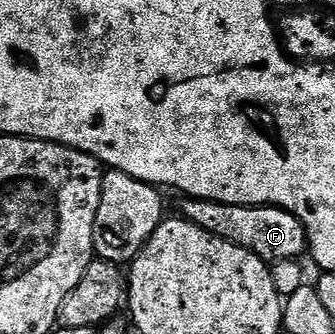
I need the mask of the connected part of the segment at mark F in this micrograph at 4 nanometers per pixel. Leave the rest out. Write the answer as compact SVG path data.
M199 197L183 202L181 216L185 220L228 243L236 243L236 247L244 247L264 262L298 261L301 253L307 252L304 223L300 223L300 219L296 219L296 215L287 209L277 209L275 205L233 205Z

